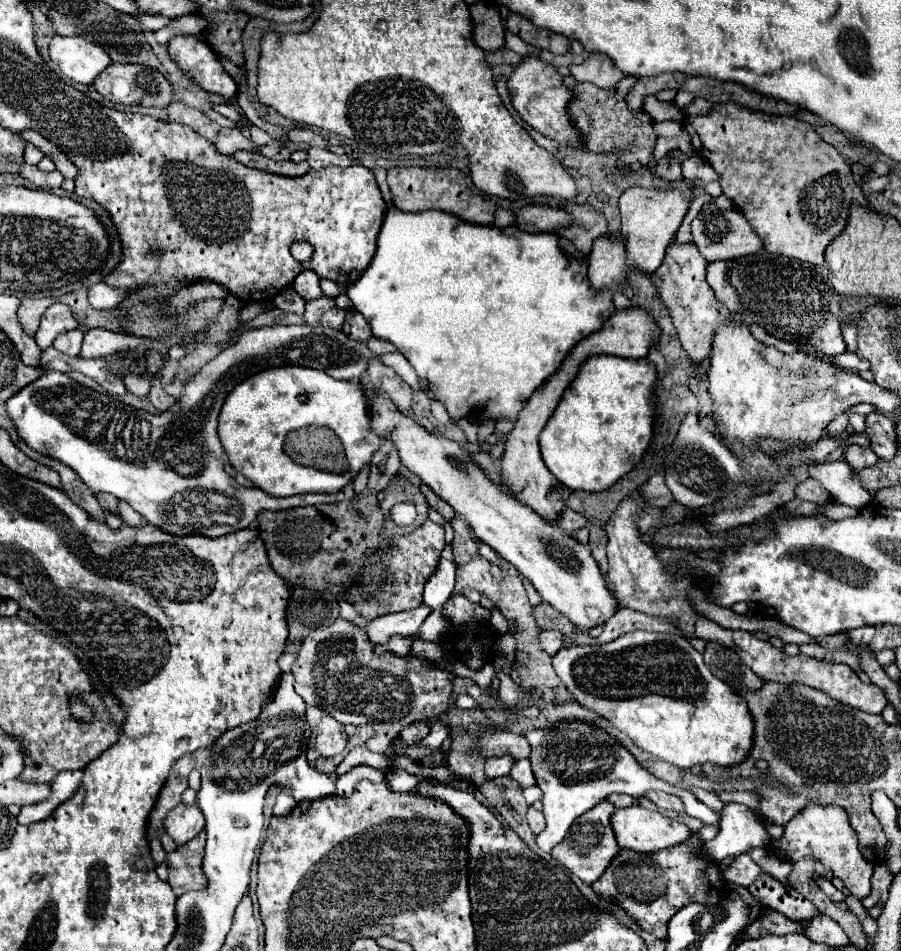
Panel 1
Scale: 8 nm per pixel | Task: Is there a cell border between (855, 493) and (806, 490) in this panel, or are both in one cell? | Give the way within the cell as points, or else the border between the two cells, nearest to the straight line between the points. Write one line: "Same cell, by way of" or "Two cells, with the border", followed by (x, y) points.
Two cells, with the border (808, 477), (818, 480), (823, 485), (823, 488), (825, 488), (825, 490), (827, 490), (827, 492), (829, 492), (830, 495)

